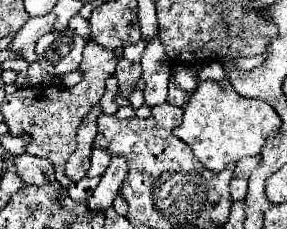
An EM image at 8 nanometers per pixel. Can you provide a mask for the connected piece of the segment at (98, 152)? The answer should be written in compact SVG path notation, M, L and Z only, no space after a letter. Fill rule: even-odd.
M97 145L93 147L93 153L91 153L91 169L89 169L89 177L95 177L95 175L103 175L107 165L111 161L111 153L107 149L97 149Z

